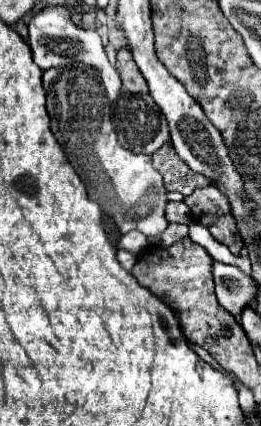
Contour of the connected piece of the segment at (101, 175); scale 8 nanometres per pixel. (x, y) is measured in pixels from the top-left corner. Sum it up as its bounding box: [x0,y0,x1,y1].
[43,65,169,239]

